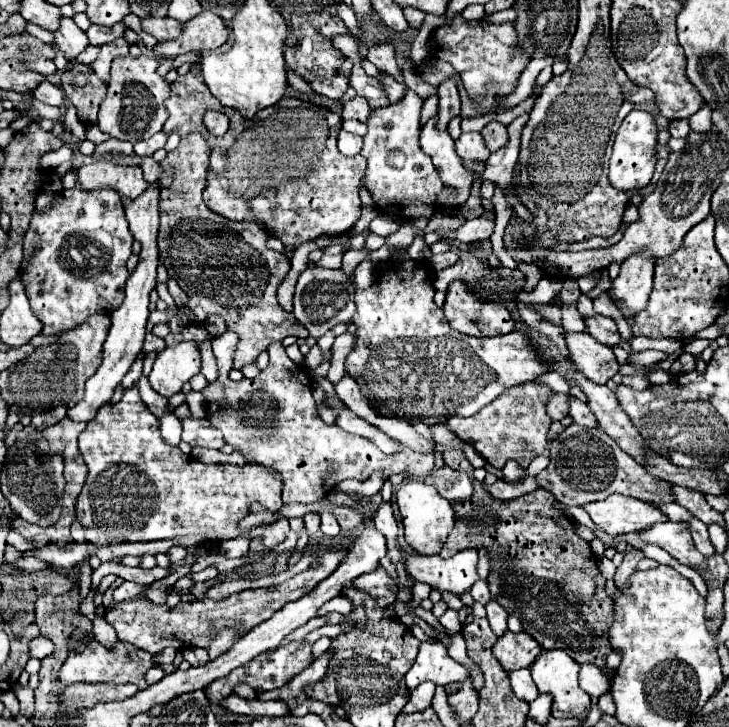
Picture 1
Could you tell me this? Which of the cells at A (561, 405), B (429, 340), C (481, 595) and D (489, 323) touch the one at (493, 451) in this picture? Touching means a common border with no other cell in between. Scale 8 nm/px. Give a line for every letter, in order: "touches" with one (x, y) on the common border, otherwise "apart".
A: touches (546, 408)
B: touches (488, 402)
C: apart
D: apart

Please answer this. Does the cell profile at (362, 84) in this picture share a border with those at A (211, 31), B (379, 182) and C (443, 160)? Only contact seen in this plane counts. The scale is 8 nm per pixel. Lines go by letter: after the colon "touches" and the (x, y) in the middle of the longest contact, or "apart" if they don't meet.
A: apart
B: touches (381, 107)
C: apart

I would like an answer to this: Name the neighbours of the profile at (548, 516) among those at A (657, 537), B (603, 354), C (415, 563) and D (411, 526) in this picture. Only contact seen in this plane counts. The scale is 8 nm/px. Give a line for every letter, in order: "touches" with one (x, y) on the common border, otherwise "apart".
A: apart
B: apart
C: touches (457, 552)
D: touches (452, 528)

